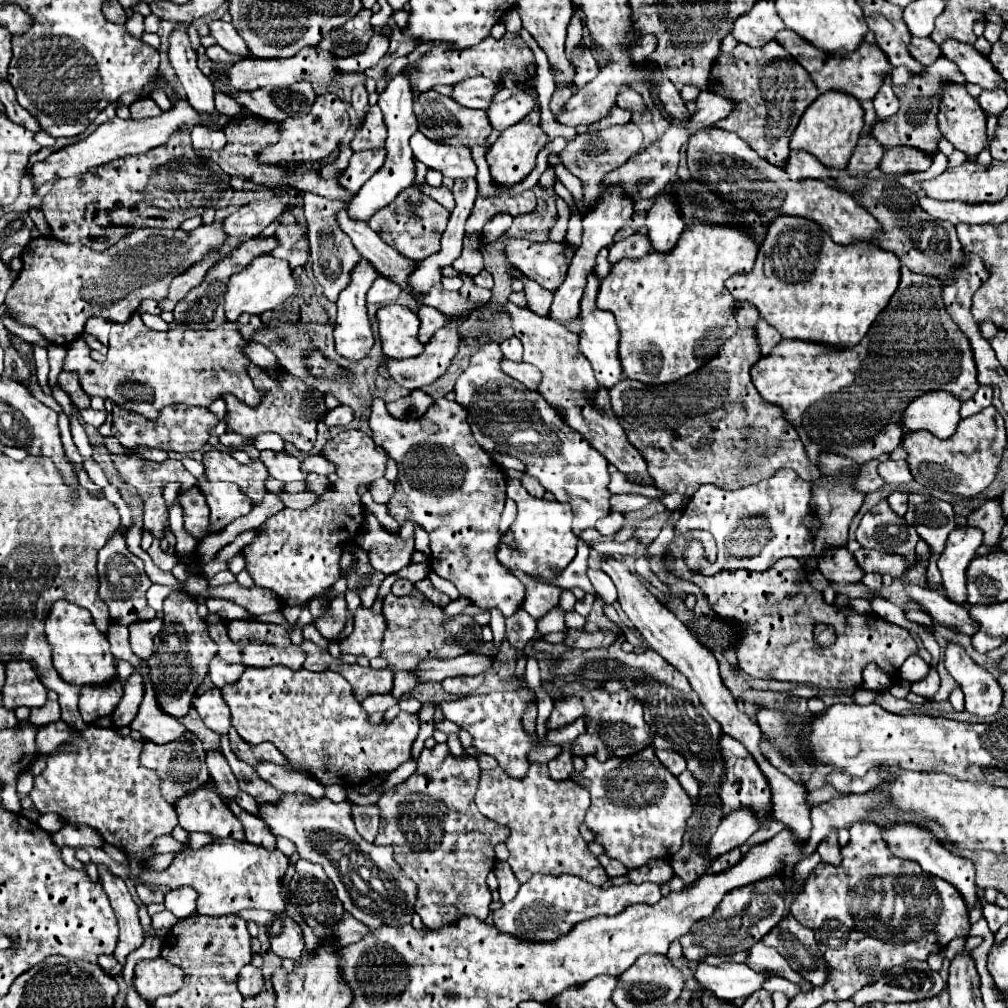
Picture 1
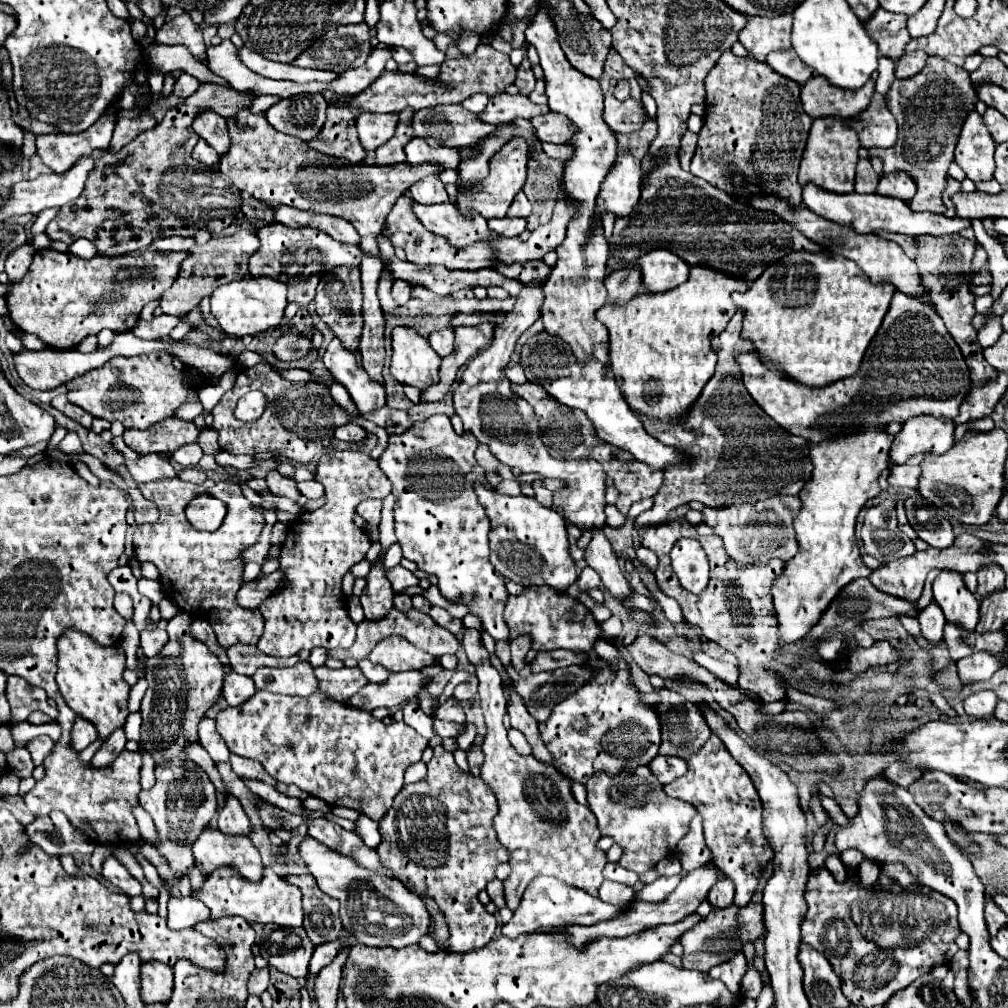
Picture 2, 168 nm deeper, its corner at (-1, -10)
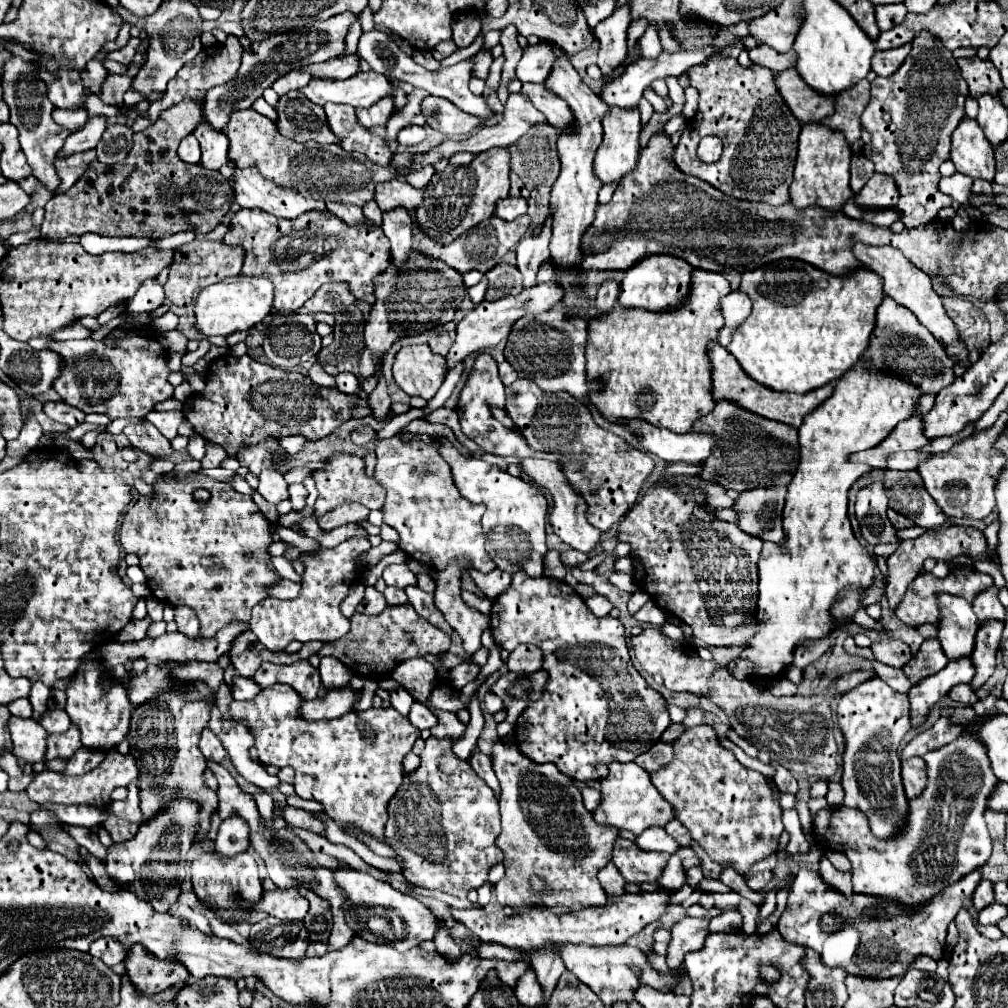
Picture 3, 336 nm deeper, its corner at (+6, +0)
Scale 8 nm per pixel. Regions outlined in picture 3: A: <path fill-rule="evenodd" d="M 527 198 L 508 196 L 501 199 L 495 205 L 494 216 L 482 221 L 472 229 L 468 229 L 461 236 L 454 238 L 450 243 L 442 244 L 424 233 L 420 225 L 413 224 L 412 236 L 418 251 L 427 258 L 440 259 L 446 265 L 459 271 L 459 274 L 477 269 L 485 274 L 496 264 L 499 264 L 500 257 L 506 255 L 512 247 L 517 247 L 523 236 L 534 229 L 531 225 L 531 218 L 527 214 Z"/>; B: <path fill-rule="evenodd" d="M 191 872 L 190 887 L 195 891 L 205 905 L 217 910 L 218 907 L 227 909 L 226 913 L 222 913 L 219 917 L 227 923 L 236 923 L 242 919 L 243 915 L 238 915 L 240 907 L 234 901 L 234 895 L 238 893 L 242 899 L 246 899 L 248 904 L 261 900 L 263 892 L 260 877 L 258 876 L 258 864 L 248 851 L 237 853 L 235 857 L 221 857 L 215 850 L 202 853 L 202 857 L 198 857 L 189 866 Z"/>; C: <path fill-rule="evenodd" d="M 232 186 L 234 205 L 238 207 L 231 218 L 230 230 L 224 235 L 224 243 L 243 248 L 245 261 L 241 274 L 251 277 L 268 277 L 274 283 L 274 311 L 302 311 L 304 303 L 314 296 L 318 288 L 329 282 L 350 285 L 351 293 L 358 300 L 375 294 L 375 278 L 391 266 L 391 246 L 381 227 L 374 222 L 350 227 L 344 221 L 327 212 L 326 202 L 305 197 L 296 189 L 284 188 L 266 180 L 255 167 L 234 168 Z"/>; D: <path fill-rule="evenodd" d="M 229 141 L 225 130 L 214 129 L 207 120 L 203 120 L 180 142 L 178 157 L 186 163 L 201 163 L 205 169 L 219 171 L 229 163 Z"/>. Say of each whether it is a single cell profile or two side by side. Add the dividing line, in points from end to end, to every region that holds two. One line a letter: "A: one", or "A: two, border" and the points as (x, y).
A: two, border (526, 214), (521, 214), (512, 220), (504, 220), (494, 216)
B: one
C: two, border (238, 208), (261, 208), (282, 218), (293, 218), (310, 209), (325, 211)
D: two, border (193, 134), (198, 142), (199, 161)

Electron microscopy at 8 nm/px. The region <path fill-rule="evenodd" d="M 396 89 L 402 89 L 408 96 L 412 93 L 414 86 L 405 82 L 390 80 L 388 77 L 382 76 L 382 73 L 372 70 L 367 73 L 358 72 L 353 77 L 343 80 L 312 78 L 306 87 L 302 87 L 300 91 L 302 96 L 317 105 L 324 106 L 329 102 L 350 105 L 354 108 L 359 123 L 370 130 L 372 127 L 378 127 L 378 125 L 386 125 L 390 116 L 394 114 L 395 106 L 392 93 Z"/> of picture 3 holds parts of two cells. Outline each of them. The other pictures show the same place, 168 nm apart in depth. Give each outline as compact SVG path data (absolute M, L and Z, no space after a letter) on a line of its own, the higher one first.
M368 71L343 80L312 78L300 89L302 96L317 105L339 103L350 105L354 110L369 108L382 98L392 96L396 89L402 89L405 95L410 95L414 86L405 82L390 80L382 73Z
M393 96L382 98L381 101L377 101L377 103L374 103L374 105L371 105L369 108L359 108L355 110L359 123L368 130L372 129L372 127L378 127L378 125L386 125L394 112Z

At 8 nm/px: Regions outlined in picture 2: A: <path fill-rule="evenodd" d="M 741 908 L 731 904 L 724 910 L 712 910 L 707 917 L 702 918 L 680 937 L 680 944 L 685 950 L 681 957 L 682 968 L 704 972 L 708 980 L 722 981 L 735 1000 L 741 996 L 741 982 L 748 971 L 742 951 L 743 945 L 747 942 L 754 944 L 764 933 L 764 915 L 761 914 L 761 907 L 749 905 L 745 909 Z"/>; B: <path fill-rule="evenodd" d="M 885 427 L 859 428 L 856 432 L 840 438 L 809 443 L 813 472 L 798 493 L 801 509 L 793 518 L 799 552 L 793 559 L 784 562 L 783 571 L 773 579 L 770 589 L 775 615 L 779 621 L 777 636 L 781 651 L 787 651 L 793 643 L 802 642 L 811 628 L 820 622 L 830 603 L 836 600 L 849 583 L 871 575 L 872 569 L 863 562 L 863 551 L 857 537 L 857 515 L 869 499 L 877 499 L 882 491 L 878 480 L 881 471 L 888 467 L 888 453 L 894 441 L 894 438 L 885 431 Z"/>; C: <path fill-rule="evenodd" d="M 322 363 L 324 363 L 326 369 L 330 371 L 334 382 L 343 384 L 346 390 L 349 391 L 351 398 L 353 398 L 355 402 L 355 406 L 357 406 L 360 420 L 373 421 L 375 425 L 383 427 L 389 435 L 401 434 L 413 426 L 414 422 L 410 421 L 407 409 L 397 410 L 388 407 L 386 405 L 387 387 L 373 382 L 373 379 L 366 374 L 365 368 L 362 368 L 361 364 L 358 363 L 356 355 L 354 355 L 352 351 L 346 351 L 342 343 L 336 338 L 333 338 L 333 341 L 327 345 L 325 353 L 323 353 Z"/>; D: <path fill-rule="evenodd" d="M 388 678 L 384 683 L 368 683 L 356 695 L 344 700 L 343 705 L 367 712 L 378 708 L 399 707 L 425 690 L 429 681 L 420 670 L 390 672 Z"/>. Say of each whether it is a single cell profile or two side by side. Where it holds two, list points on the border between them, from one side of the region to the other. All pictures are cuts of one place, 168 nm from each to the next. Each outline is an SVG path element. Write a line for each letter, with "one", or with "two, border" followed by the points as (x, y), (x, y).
A: two, border (741, 950), (731, 958), (712, 966), (704, 972)
B: one
C: two, border (385, 405), (369, 412), (358, 412)
D: one

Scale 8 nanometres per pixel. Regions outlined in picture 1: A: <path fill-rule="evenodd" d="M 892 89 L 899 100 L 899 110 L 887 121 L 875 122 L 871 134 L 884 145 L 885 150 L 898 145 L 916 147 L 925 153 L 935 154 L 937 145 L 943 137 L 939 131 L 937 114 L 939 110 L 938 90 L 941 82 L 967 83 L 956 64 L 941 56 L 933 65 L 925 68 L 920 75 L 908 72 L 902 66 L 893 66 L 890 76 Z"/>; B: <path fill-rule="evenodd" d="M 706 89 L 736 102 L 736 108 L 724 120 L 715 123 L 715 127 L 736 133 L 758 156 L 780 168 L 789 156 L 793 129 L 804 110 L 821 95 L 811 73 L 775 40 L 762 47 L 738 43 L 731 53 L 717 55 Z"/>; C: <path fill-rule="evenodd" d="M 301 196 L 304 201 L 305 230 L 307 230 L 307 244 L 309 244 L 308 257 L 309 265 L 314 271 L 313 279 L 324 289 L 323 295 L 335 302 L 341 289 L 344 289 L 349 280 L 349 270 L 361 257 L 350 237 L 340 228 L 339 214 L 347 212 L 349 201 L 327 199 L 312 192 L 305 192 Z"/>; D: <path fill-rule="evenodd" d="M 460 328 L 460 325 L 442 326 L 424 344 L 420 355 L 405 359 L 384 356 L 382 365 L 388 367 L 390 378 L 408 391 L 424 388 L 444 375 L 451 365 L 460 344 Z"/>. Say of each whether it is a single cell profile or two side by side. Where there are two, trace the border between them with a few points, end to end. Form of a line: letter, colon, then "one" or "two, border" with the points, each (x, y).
A: one
B: one
C: one
D: one

